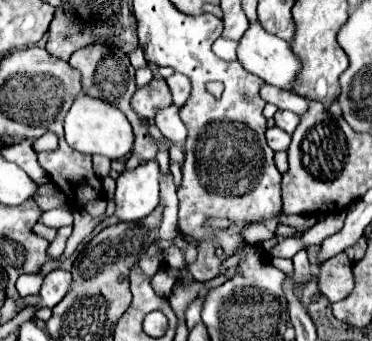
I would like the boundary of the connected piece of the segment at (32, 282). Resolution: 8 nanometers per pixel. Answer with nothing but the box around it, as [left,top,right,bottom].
[16,274,42,296]

